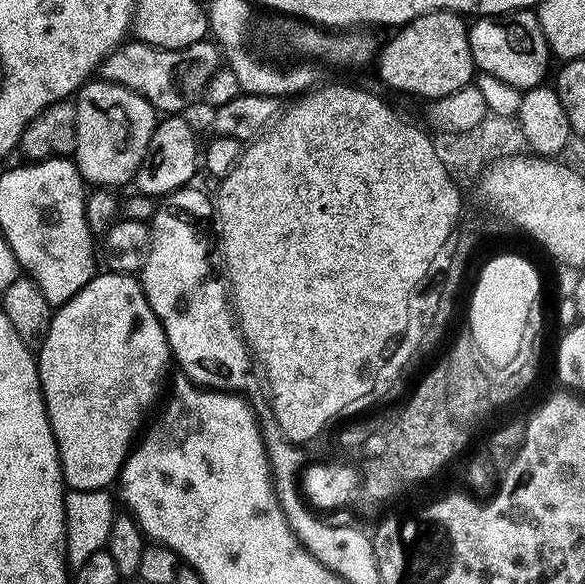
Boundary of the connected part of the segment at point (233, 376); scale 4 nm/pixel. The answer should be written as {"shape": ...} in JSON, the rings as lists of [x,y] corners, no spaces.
{"shape":[[[195,186],[177,188],[160,202],[163,204],[149,219],[151,252],[141,272],[143,292],[163,327],[172,360],[179,362],[183,370],[182,378],[196,387],[237,393],[247,383],[251,355],[246,340],[237,337],[228,284],[219,280],[211,268],[213,216],[217,207],[212,196],[210,199]]]}

